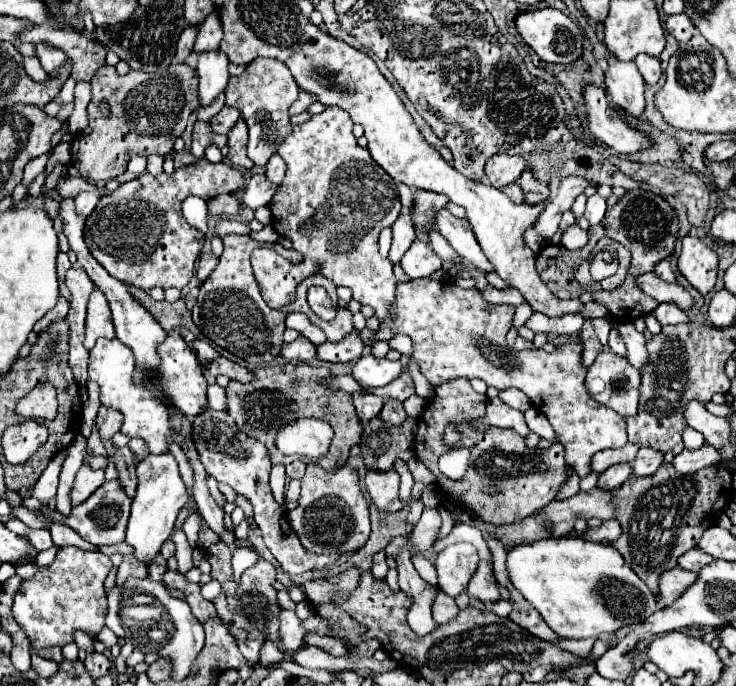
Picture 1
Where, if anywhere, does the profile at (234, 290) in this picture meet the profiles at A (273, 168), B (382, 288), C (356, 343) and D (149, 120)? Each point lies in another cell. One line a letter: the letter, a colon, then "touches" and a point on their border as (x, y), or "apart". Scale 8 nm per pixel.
A: apart
B: touches (295, 287)
C: touches (340, 338)
D: apart

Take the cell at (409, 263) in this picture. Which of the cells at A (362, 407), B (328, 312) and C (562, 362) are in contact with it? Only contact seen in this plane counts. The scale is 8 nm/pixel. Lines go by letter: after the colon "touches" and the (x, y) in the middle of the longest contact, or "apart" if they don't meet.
A: apart
B: apart
C: touches (418, 278)

